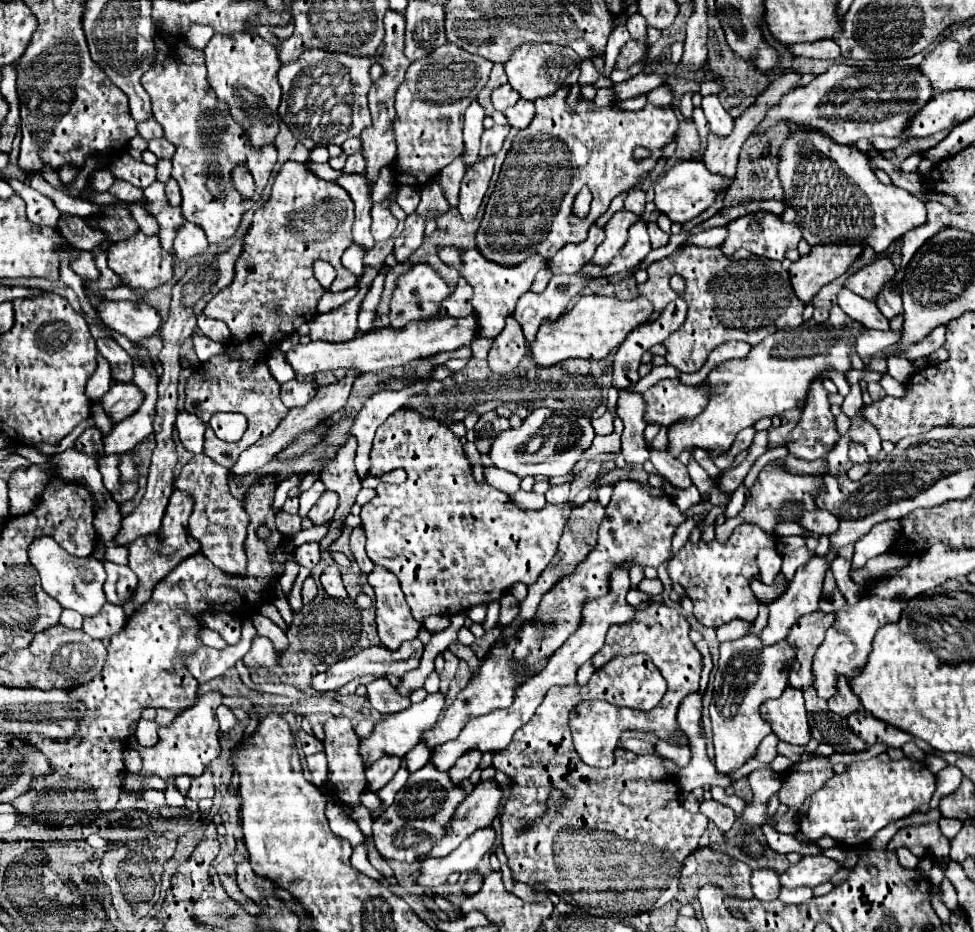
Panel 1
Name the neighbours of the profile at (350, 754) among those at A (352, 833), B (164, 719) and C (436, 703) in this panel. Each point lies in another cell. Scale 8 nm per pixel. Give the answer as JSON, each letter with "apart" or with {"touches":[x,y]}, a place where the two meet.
{"A":{"touches":[335,799]},"B":"apart","C":{"touches":[360,754]}}

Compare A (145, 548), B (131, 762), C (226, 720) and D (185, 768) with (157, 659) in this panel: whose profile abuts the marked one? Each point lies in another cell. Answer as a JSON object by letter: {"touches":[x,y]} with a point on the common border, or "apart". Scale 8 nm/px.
{"A":{"touches":[163,578]},"B":{"touches":[123,760]},"C":"apart","D":{"touches":[190,707]}}

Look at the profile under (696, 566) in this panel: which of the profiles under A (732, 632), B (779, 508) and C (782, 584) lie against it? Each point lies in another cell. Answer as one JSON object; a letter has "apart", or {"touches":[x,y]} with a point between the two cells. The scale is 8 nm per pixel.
{"A":{"touches":[733,620]},"B":{"touches":[745,523]},"C":{"touches":[752,590]}}

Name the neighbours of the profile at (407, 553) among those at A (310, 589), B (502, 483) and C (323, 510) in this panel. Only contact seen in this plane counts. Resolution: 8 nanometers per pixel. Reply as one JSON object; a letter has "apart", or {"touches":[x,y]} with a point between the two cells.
{"A":"apart","B":{"touches":[497,488]},"C":"apart"}

